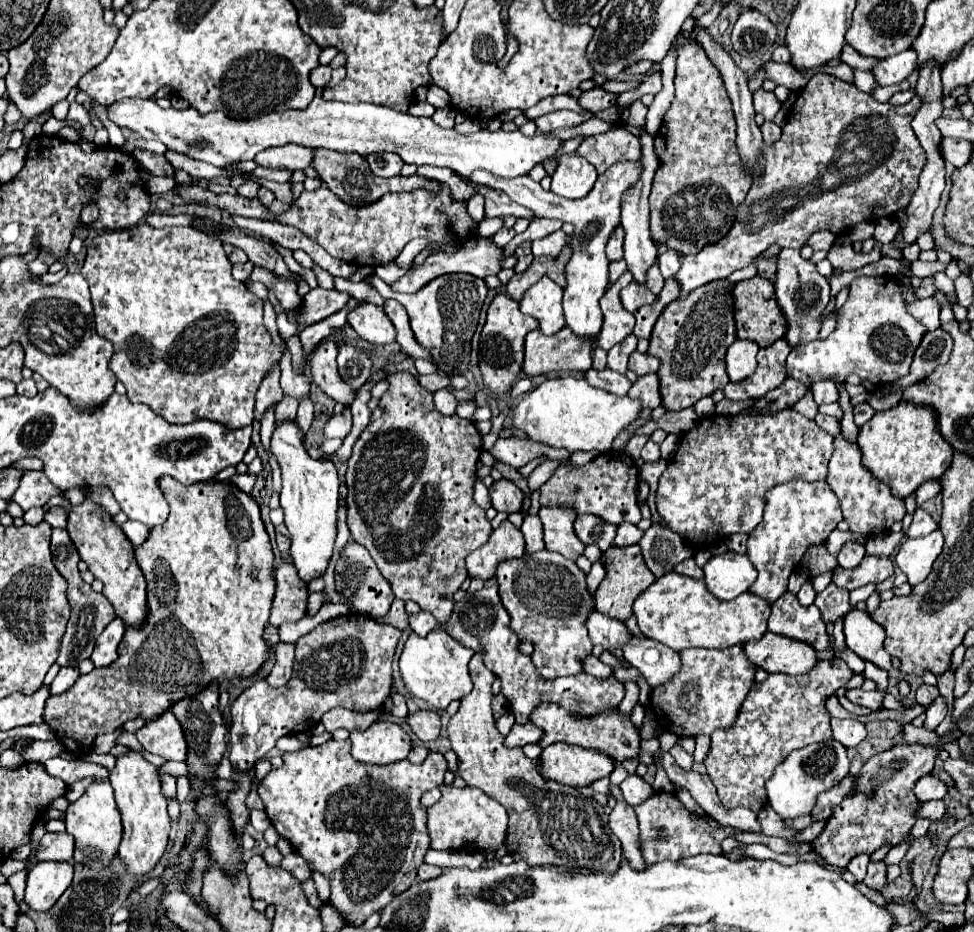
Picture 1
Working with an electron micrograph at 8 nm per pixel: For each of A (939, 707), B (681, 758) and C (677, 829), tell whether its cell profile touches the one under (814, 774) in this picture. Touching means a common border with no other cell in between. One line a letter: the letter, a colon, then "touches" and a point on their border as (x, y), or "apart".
A: apart
B: apart
C: apart

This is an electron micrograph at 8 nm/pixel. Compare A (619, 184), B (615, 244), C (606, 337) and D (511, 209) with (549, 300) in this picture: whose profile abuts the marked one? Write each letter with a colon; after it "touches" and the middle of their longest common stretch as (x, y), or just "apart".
A: touches (561, 307)
B: apart
C: apart
D: apart

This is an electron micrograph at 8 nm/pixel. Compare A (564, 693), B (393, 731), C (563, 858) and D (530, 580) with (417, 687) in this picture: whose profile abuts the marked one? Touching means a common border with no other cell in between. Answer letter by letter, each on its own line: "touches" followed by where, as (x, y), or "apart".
A: touches (458, 641)
B: apart
C: touches (469, 676)
D: apart

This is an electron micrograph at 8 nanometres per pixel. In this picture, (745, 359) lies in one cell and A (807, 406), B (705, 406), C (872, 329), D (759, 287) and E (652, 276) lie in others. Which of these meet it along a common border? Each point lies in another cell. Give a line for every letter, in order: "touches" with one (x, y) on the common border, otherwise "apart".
A: apart
B: apart
C: apart
D: touches (749, 339)
E: apart

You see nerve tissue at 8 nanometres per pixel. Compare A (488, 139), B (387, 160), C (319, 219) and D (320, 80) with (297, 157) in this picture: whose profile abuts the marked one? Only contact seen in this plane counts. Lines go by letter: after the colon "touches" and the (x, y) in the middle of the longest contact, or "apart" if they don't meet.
A: touches (284, 145)
B: apart
C: apart
D: apart

